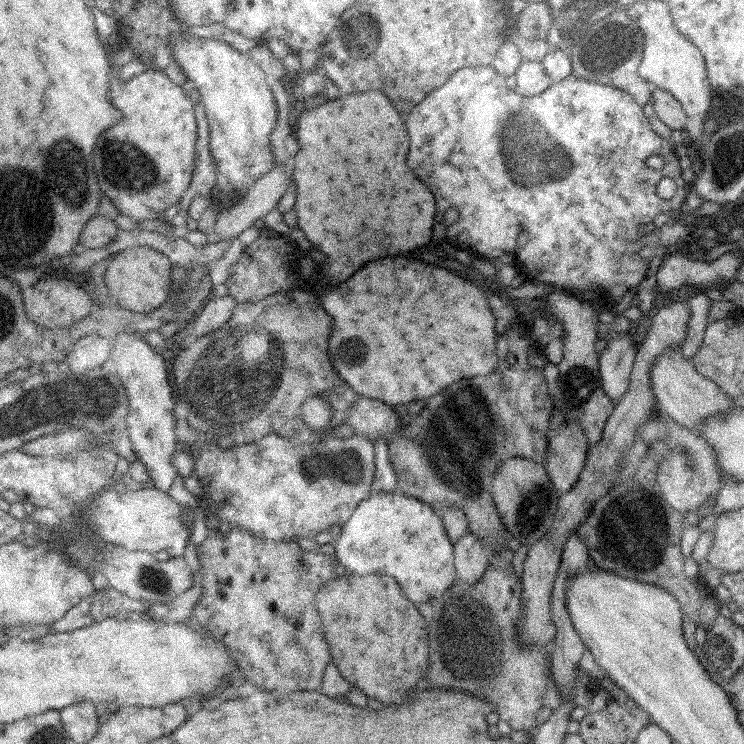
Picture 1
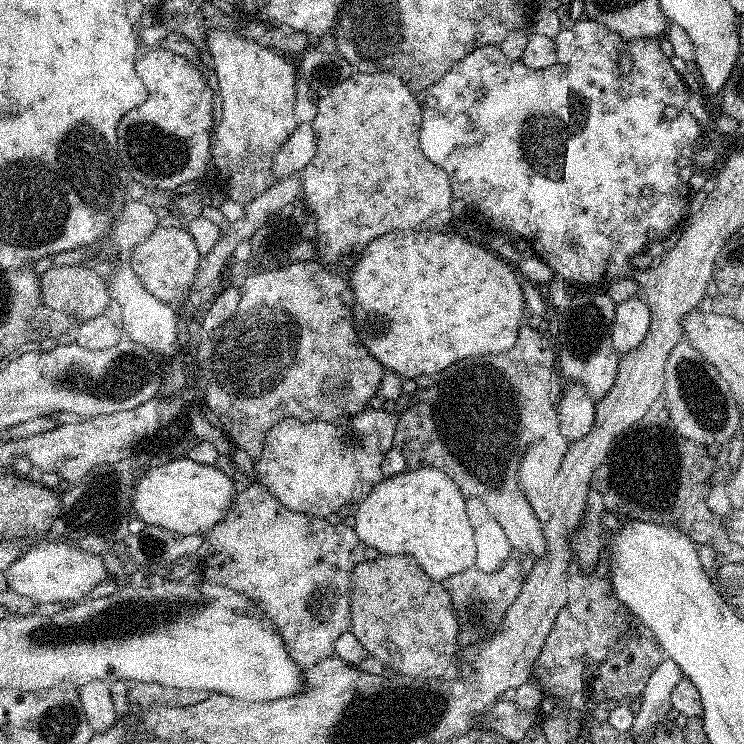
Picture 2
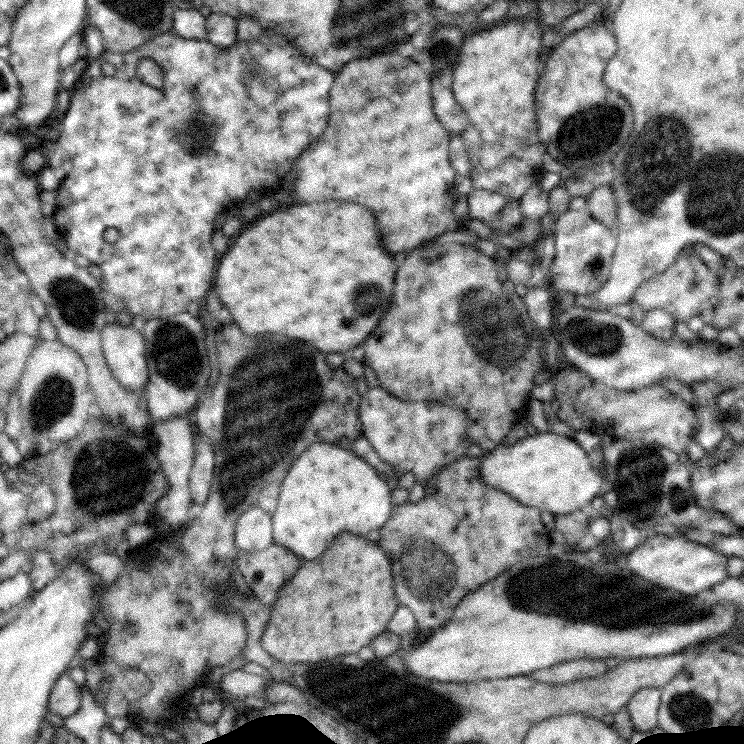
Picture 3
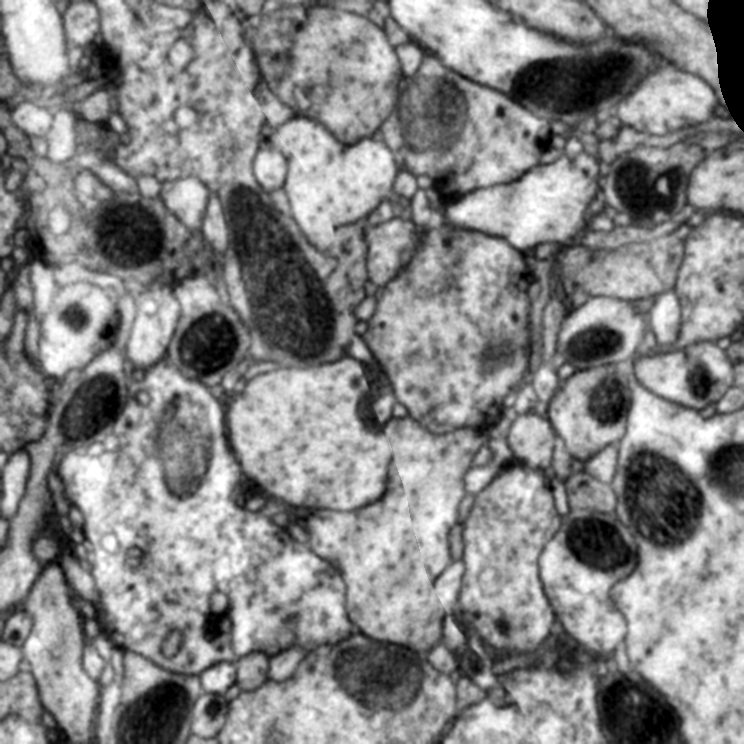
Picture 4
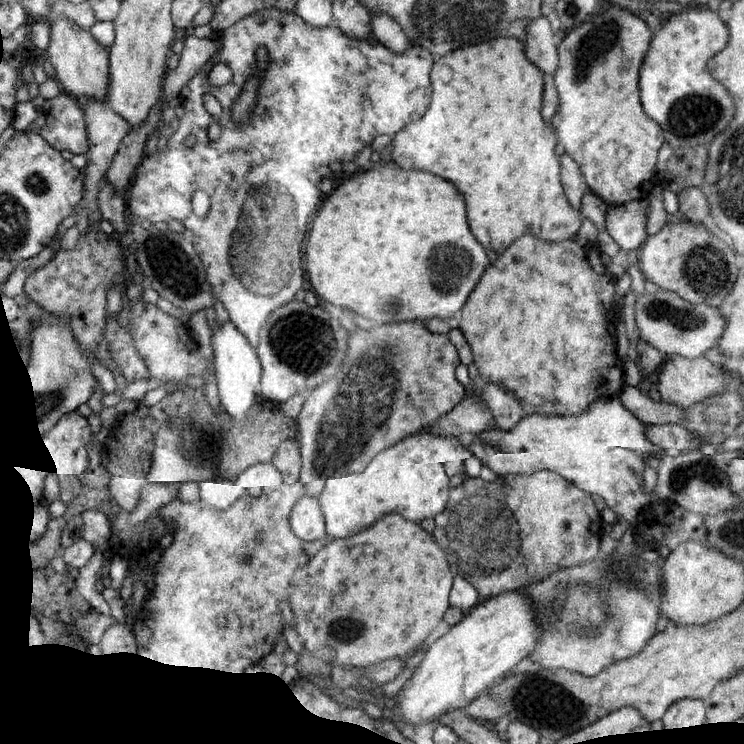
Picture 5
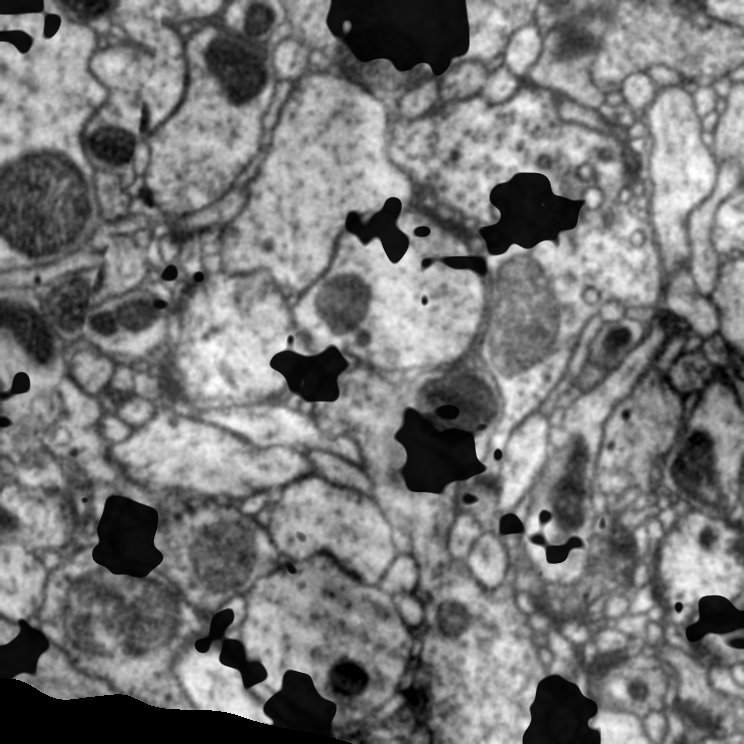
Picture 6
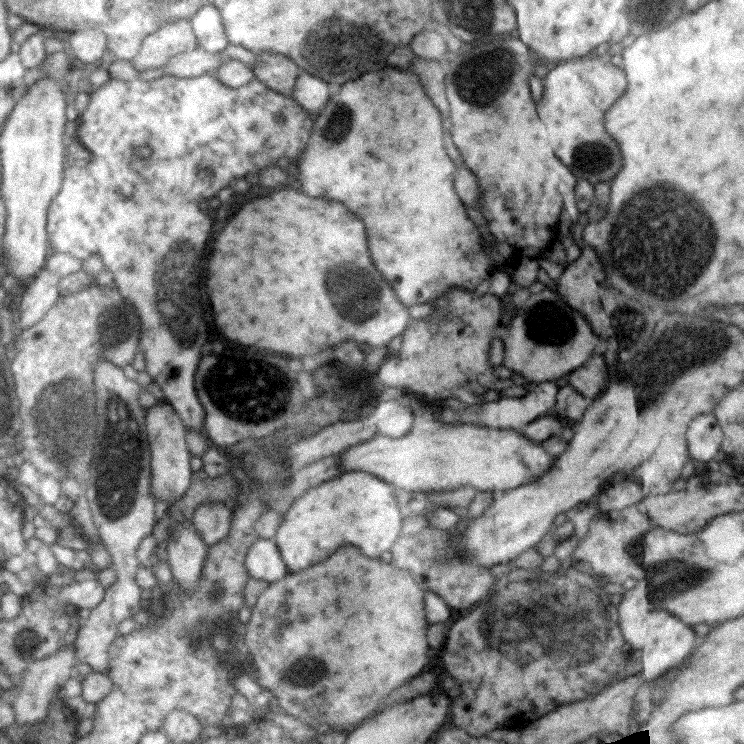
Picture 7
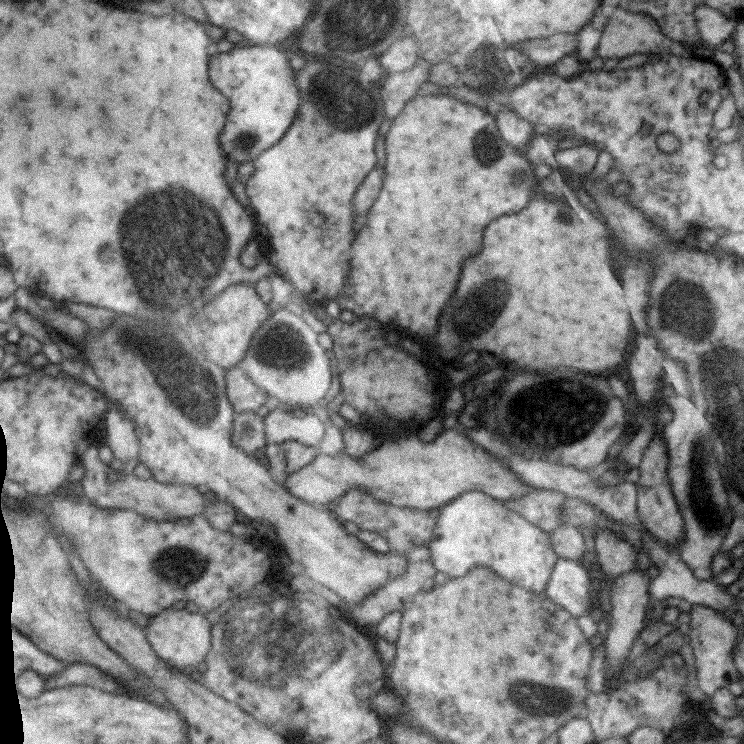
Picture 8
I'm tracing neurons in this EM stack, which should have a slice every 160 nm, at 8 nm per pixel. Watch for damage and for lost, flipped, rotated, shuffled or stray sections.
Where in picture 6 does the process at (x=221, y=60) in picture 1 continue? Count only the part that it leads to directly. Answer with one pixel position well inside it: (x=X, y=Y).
(x=197, y=158)

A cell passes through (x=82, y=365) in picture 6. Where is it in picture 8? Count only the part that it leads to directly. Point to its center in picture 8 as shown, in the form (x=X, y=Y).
(x=246, y=397)

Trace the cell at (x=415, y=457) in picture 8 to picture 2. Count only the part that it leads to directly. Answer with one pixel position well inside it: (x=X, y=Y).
(x=183, y=497)

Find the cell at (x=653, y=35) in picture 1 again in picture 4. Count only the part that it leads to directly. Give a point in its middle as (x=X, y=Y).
(x=54, y=647)

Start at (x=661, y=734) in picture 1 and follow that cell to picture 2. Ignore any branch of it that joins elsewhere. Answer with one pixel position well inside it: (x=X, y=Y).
(x=657, y=698)

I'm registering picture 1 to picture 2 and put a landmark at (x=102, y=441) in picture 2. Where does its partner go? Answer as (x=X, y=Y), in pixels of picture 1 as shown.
(x=83, y=466)

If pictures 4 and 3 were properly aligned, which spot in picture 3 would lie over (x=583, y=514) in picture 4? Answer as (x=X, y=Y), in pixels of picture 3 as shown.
(x=574, y=162)

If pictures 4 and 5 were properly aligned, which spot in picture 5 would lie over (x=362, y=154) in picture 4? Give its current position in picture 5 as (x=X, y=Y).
(x=415, y=499)

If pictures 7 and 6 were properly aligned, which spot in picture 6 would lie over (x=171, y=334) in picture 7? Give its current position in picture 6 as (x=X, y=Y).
(x=523, y=365)

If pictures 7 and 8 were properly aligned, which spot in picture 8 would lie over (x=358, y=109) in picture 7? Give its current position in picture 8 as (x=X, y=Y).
(x=465, y=128)

